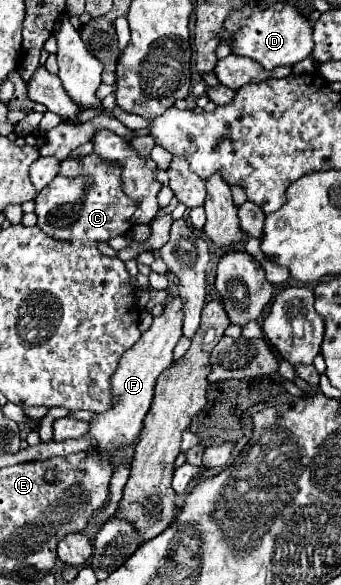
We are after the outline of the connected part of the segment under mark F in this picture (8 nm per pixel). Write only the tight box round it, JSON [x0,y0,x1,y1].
[88,297,182,455]

